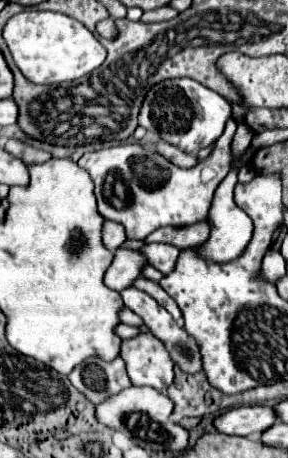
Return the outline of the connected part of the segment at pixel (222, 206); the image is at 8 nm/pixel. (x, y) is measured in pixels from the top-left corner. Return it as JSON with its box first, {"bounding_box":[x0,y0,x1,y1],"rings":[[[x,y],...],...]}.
{"bounding_box":[196,161,254,263],"rings":[[[238,161],[238,165],[234,165],[234,169],[230,171],[230,175],[226,177],[226,181],[220,183],[220,187],[216,189],[214,193],[214,201],[212,201],[212,209],[210,209],[210,225],[212,225],[212,231],[210,231],[210,237],[208,241],[204,241],[202,245],[196,247],[196,251],[200,253],[202,259],[206,261],[216,261],[216,263],[224,263],[224,261],[232,261],[234,257],[238,257],[246,245],[250,243],[250,237],[252,237],[252,231],[254,231],[254,223],[252,219],[234,203],[234,185],[238,183],[236,179],[236,173],[238,169],[242,167],[242,163]]]}

